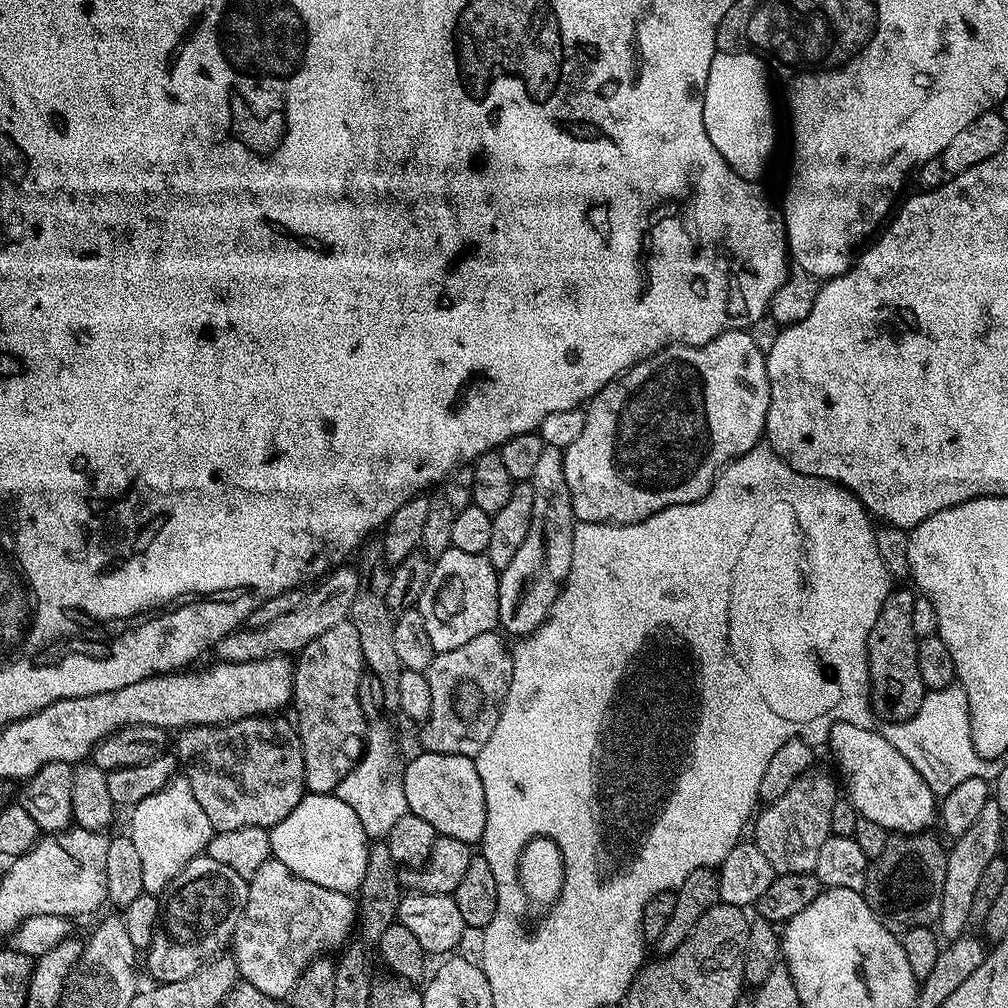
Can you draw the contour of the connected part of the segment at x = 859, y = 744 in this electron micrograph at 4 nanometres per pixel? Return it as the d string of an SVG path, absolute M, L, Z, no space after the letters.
M836 722L828 731L827 745L830 746L834 760L842 778L850 790L848 798L856 808L858 816L877 822L892 834L912 835L929 831L938 818L938 800L925 780L911 766L910 762L891 746L883 733L872 728L856 727L850 722Z

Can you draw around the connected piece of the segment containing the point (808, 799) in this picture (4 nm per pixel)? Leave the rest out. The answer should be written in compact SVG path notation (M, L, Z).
M809 770L799 776L782 798L765 803L755 817L754 843L770 858L770 866L777 874L815 873L818 850L831 833L830 810L834 810L838 792L835 782L826 773L816 771Z

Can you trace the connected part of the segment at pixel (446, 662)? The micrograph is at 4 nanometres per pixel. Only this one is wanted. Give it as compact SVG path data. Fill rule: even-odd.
M493 630L470 638L458 650L433 655L426 673L430 682L430 714L420 732L419 747L423 751L474 758L490 742L512 680L512 654L507 642L499 631Z

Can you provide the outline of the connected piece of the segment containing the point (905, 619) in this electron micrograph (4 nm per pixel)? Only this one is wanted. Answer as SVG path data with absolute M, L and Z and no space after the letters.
M911 587L889 591L886 602L878 614L878 622L874 622L874 630L870 630L868 639L868 682L873 709L880 712L888 722L908 720L918 714L922 706L926 689L922 682L922 674L918 670L918 637L914 634L914 626L910 622L910 610L914 606L917 593Z

